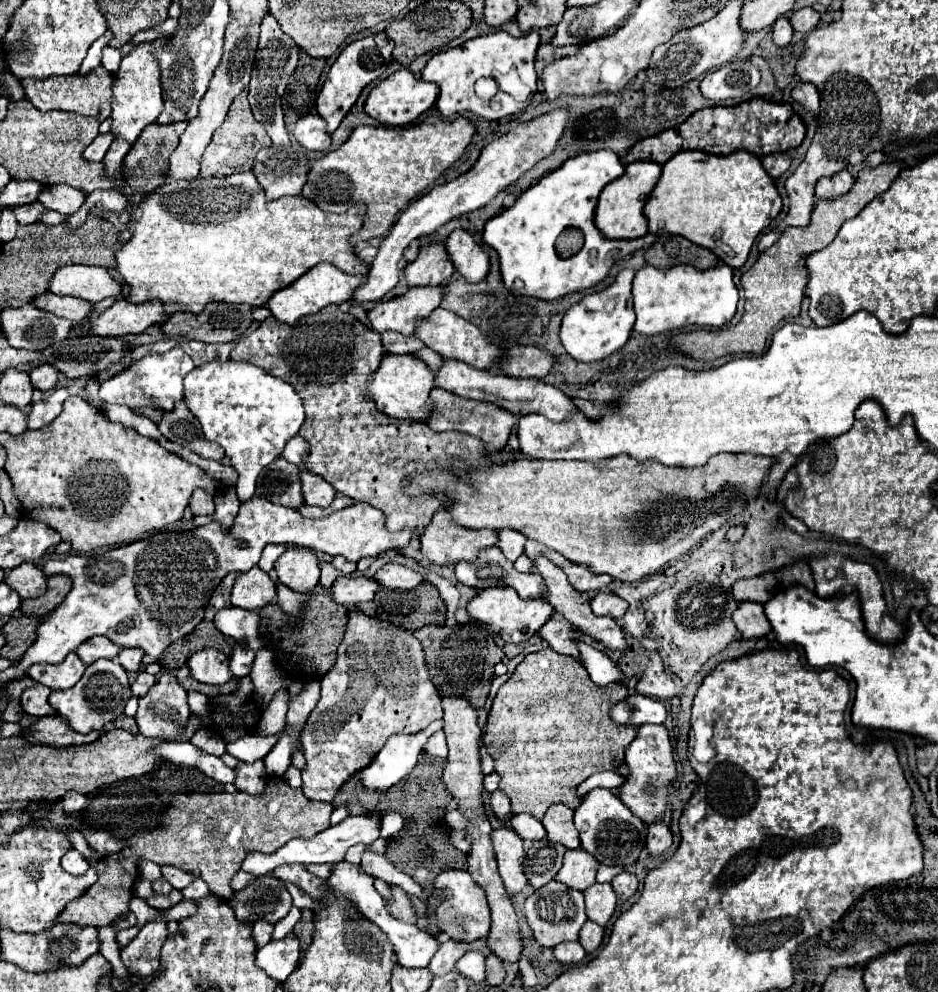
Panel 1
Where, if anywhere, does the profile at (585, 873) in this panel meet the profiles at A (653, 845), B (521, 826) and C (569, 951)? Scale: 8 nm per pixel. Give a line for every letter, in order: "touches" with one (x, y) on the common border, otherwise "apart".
A: apart
B: apart
C: touches (568, 886)

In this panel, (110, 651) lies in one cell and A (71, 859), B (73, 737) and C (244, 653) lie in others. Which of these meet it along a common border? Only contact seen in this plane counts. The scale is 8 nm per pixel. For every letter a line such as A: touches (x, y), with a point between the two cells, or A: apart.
A: apart
B: apart
C: apart

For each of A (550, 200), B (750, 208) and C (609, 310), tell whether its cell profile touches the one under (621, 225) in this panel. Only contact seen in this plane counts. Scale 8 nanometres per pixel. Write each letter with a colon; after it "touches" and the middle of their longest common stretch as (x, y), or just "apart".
A: touches (595, 211)
B: touches (648, 198)
C: apart

